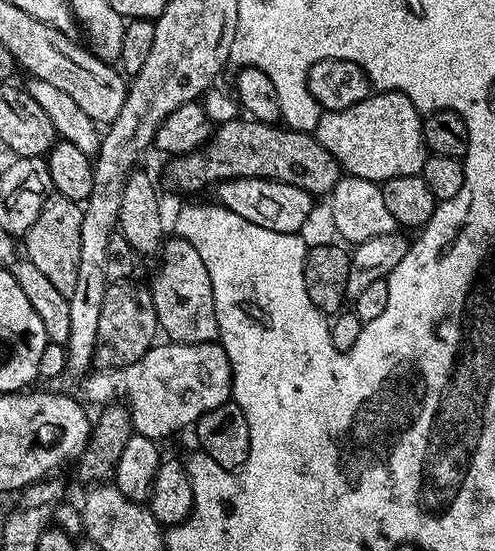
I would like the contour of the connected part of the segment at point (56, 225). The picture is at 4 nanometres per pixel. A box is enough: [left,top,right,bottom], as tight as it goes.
[23,193,83,296]

